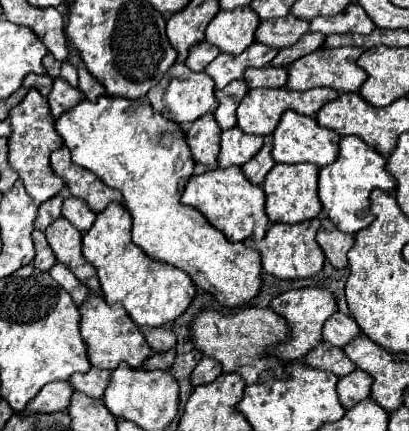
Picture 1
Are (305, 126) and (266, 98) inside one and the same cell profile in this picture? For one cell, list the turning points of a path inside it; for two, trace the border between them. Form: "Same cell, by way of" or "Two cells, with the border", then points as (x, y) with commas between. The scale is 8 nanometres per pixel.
Two cells, with the border (271, 136), (285, 111), (293, 110), (301, 115), (315, 116)

